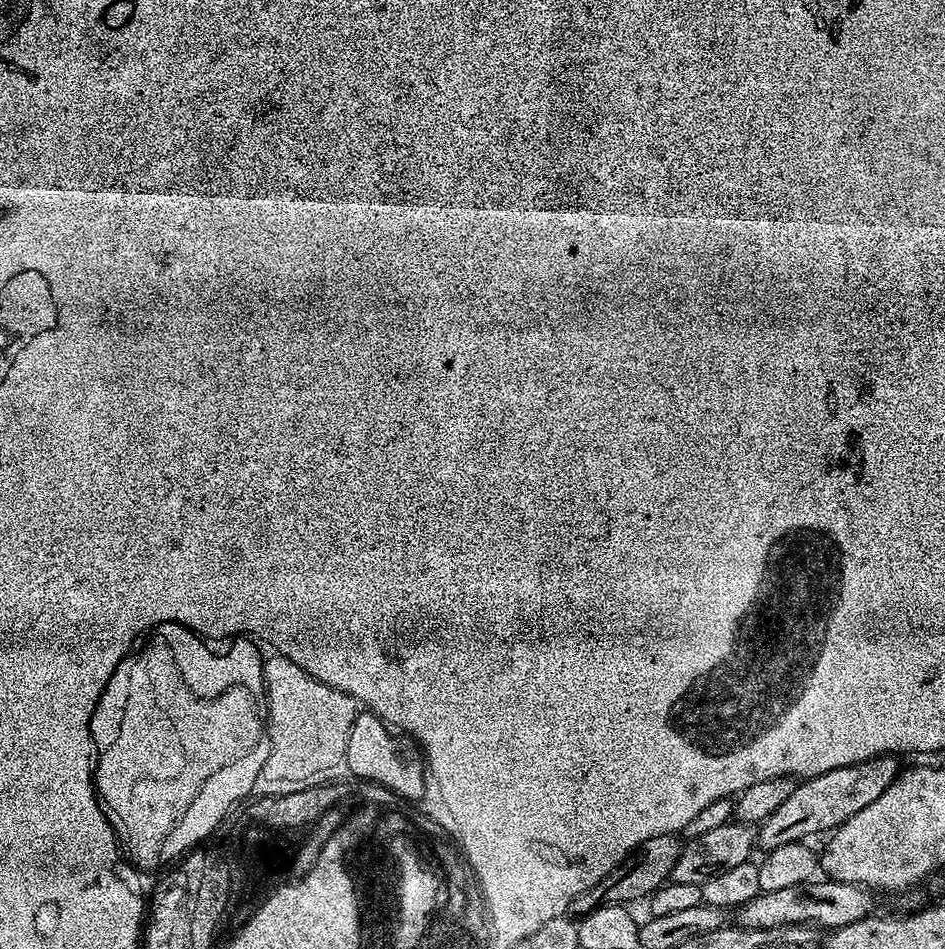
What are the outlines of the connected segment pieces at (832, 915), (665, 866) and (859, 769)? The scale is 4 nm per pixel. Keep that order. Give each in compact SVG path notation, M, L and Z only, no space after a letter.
M816 878L807 886L799 884L790 886L787 890L761 892L760 895L750 898L735 913L735 923L742 928L754 930L770 930L778 926L794 926L806 924L817 930L831 930L850 926L850 922L862 922L862 918L873 915L876 904L873 889L863 884L838 882L827 878Z
M676 834L650 838L644 843L643 848L633 852L613 872L606 874L606 878L602 878L594 886L590 886L590 890L576 895L570 902L567 915L572 918L581 918L600 907L623 905L634 898L651 896L663 884L669 883L674 870L674 862L678 862L681 847L681 837Z
M895 755L875 756L861 764L851 764L830 770L821 776L809 776L801 779L796 785L794 794L770 814L758 828L758 844L761 849L771 850L778 846L786 846L786 842L804 842L808 836L816 836L819 832L831 833L845 824L858 810L870 806L879 798L886 786L894 782L902 771Z

